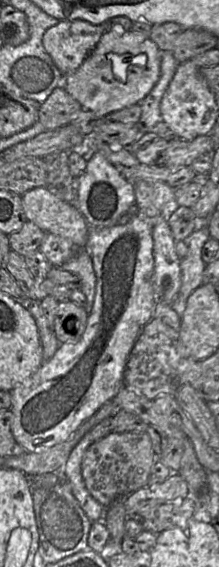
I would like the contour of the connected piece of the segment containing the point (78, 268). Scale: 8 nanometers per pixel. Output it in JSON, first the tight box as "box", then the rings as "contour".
{"box":[60,249,96,314],"contour":[[[81,249],[70,260],[62,264],[60,268],[79,277],[81,290],[85,295],[84,308],[89,314],[93,307],[96,289],[96,276],[89,253],[85,249]]]}

